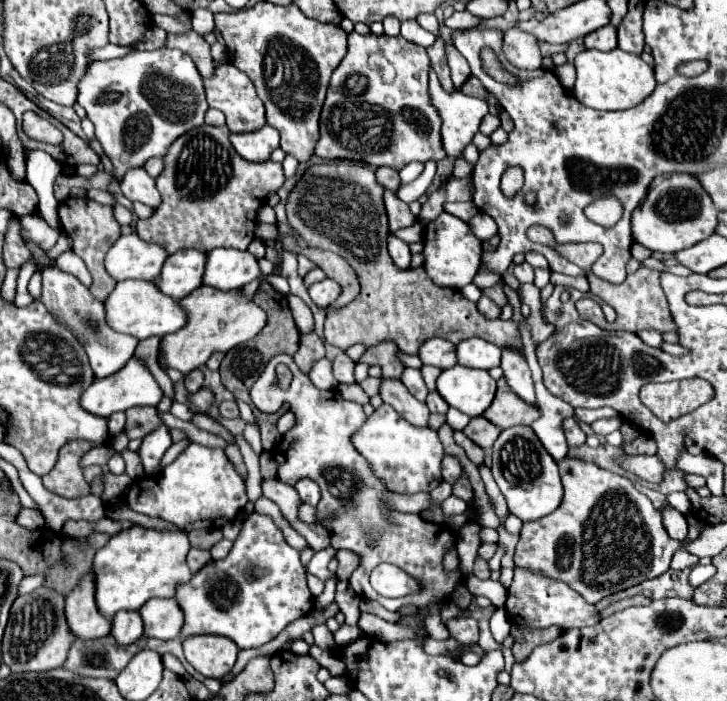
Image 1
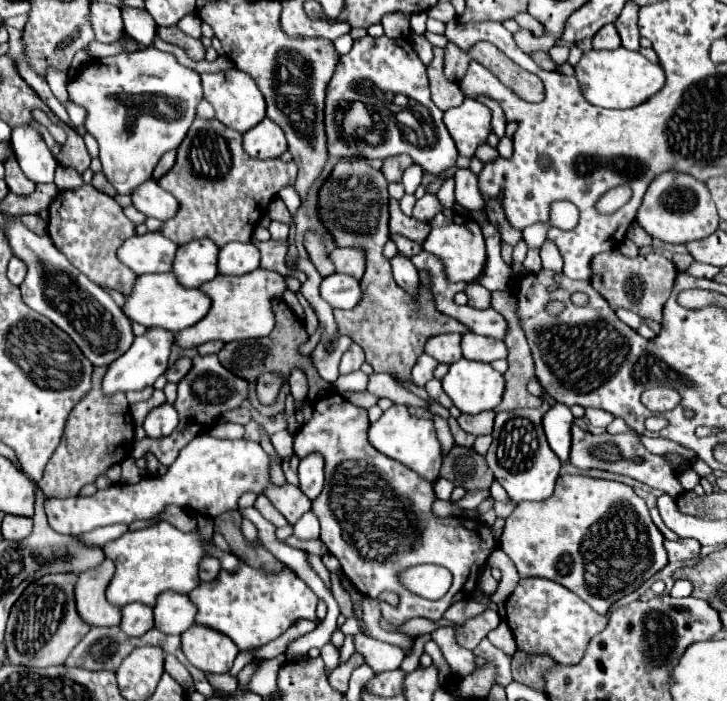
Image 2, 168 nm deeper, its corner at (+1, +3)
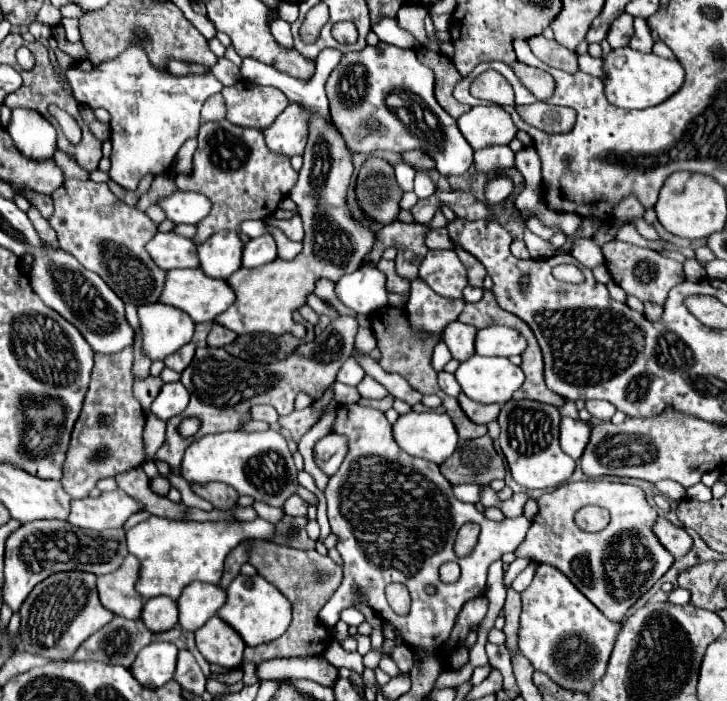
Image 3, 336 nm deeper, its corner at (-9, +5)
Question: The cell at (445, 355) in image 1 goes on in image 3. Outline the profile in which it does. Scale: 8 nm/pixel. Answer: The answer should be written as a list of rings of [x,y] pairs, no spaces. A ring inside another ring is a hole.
[[[459,320],[451,322],[445,328],[443,340],[449,346],[449,350],[451,350],[451,354],[453,354],[455,360],[465,362],[467,358],[471,358],[475,354],[475,334],[477,334],[475,326],[463,324]]]

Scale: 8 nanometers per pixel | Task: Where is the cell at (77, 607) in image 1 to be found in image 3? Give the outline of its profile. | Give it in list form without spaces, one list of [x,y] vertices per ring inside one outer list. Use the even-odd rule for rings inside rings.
[[[131,554],[125,558],[119,570],[99,576],[97,590],[103,606],[117,616],[131,620],[139,618],[145,600],[135,590],[137,576],[139,576],[139,560]]]

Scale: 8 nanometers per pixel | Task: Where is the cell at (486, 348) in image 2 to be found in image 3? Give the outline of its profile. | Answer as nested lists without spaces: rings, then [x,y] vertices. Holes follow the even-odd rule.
[[[487,326],[477,332],[475,352],[479,356],[515,356],[527,348],[525,338],[509,326]]]

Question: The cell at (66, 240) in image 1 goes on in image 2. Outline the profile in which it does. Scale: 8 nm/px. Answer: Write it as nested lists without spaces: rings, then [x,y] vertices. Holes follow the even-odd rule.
[[[11,258],[9,262],[9,280],[19,286],[25,280],[25,262],[21,262],[21,258]]]

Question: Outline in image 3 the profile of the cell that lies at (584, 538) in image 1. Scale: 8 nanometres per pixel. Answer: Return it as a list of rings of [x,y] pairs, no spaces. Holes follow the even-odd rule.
[[[607,480],[567,482],[539,500],[539,512],[527,532],[517,556],[559,568],[601,612],[613,622],[623,622],[625,612],[671,568],[673,556],[651,532],[657,510],[647,502],[639,486],[615,484]],[[593,504],[611,512],[611,522],[603,532],[583,532],[573,516],[579,508]]]

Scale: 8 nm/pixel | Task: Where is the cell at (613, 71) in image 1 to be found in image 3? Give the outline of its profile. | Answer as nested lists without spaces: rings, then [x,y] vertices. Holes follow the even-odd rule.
[[[629,46],[611,50],[611,54],[605,58],[603,64],[605,70],[605,96],[611,104],[619,108],[649,108],[657,106],[659,102],[665,102],[669,96],[673,96],[685,80],[685,70],[677,60],[667,60],[657,54],[641,54]]]

